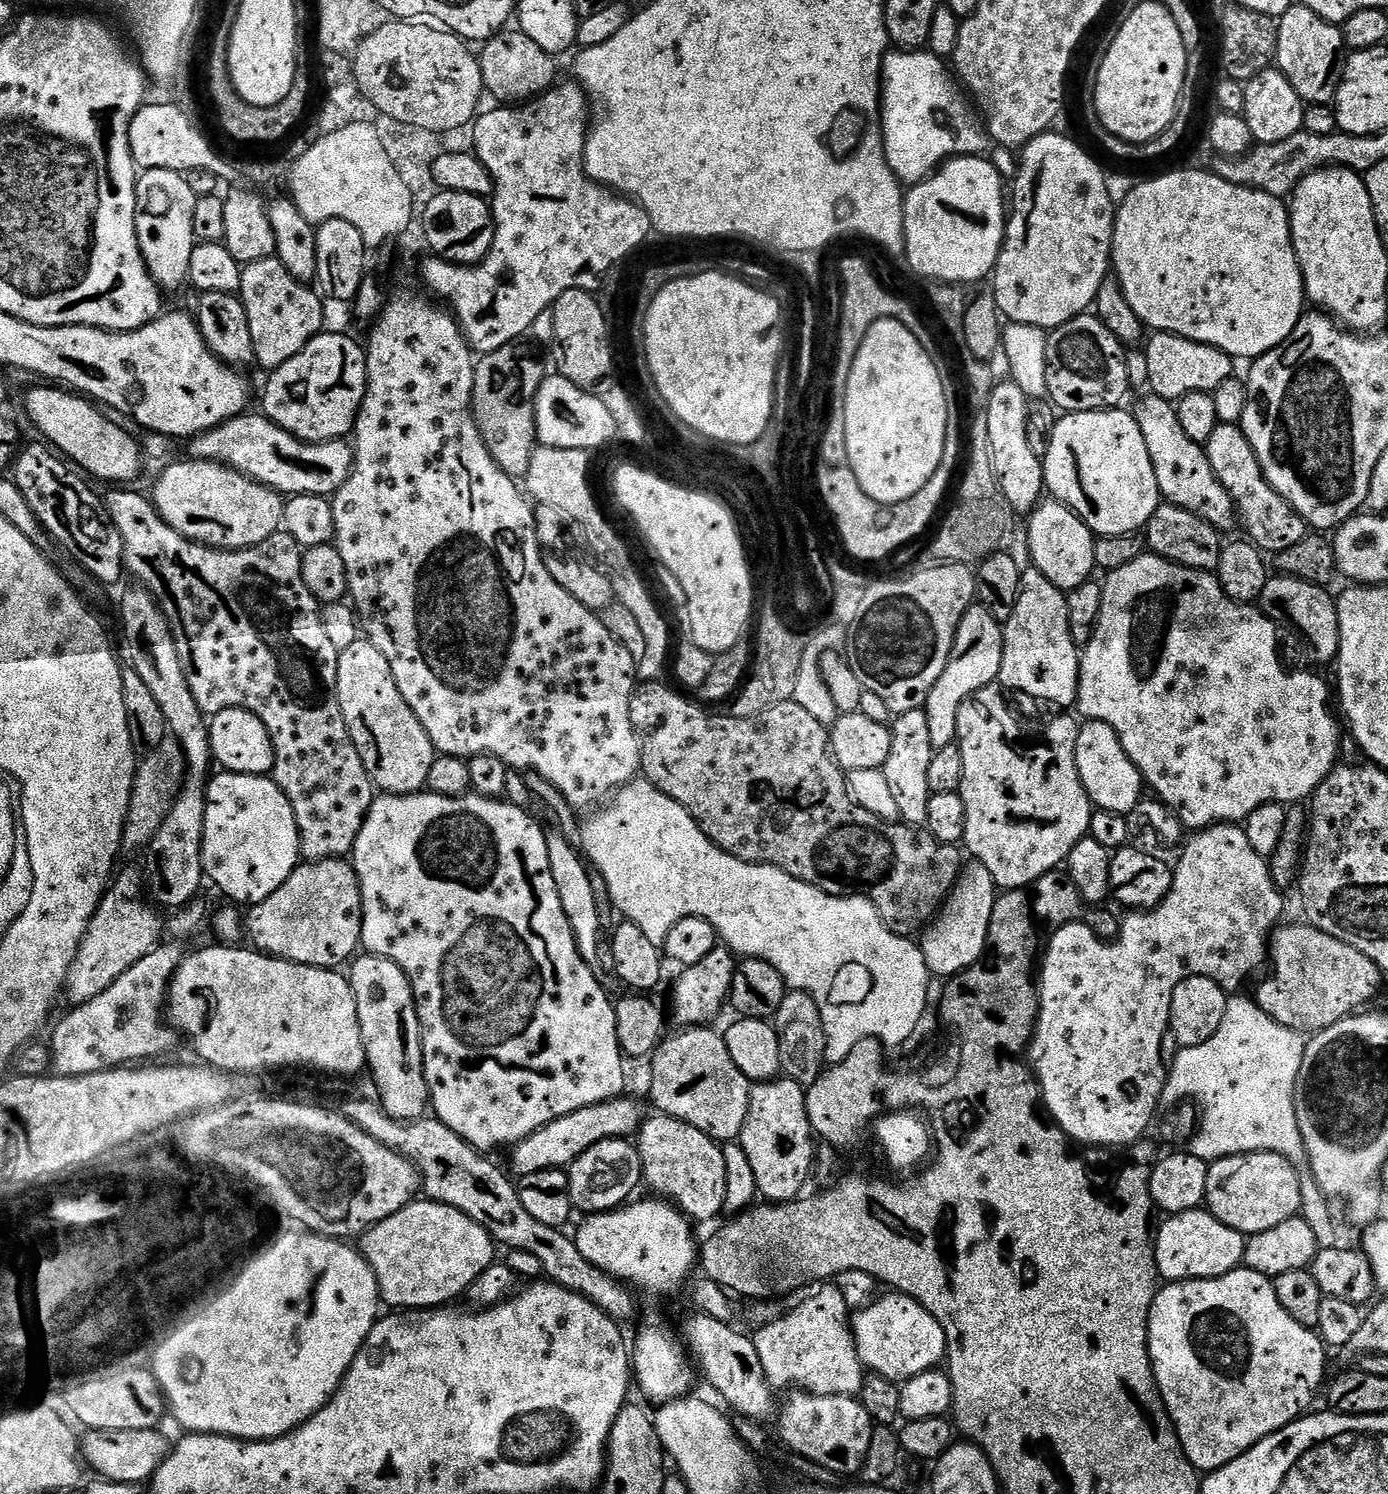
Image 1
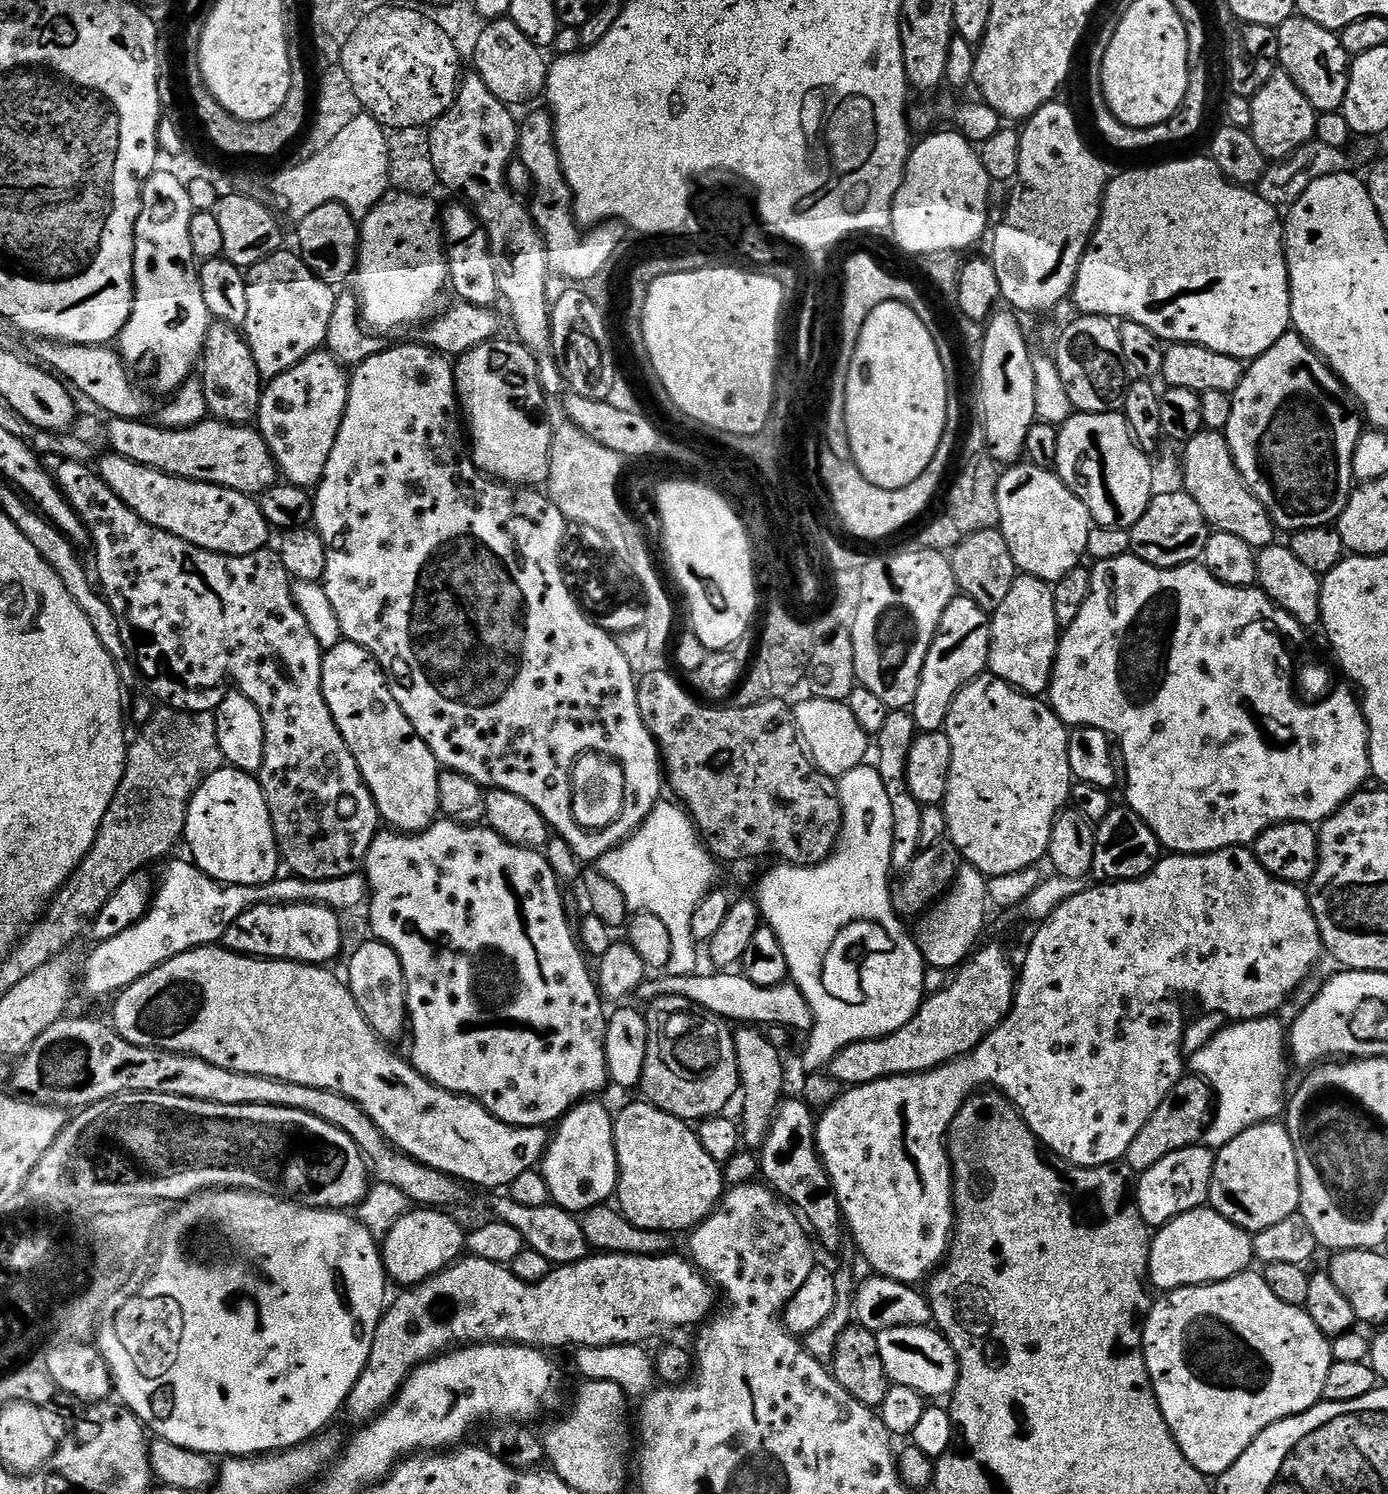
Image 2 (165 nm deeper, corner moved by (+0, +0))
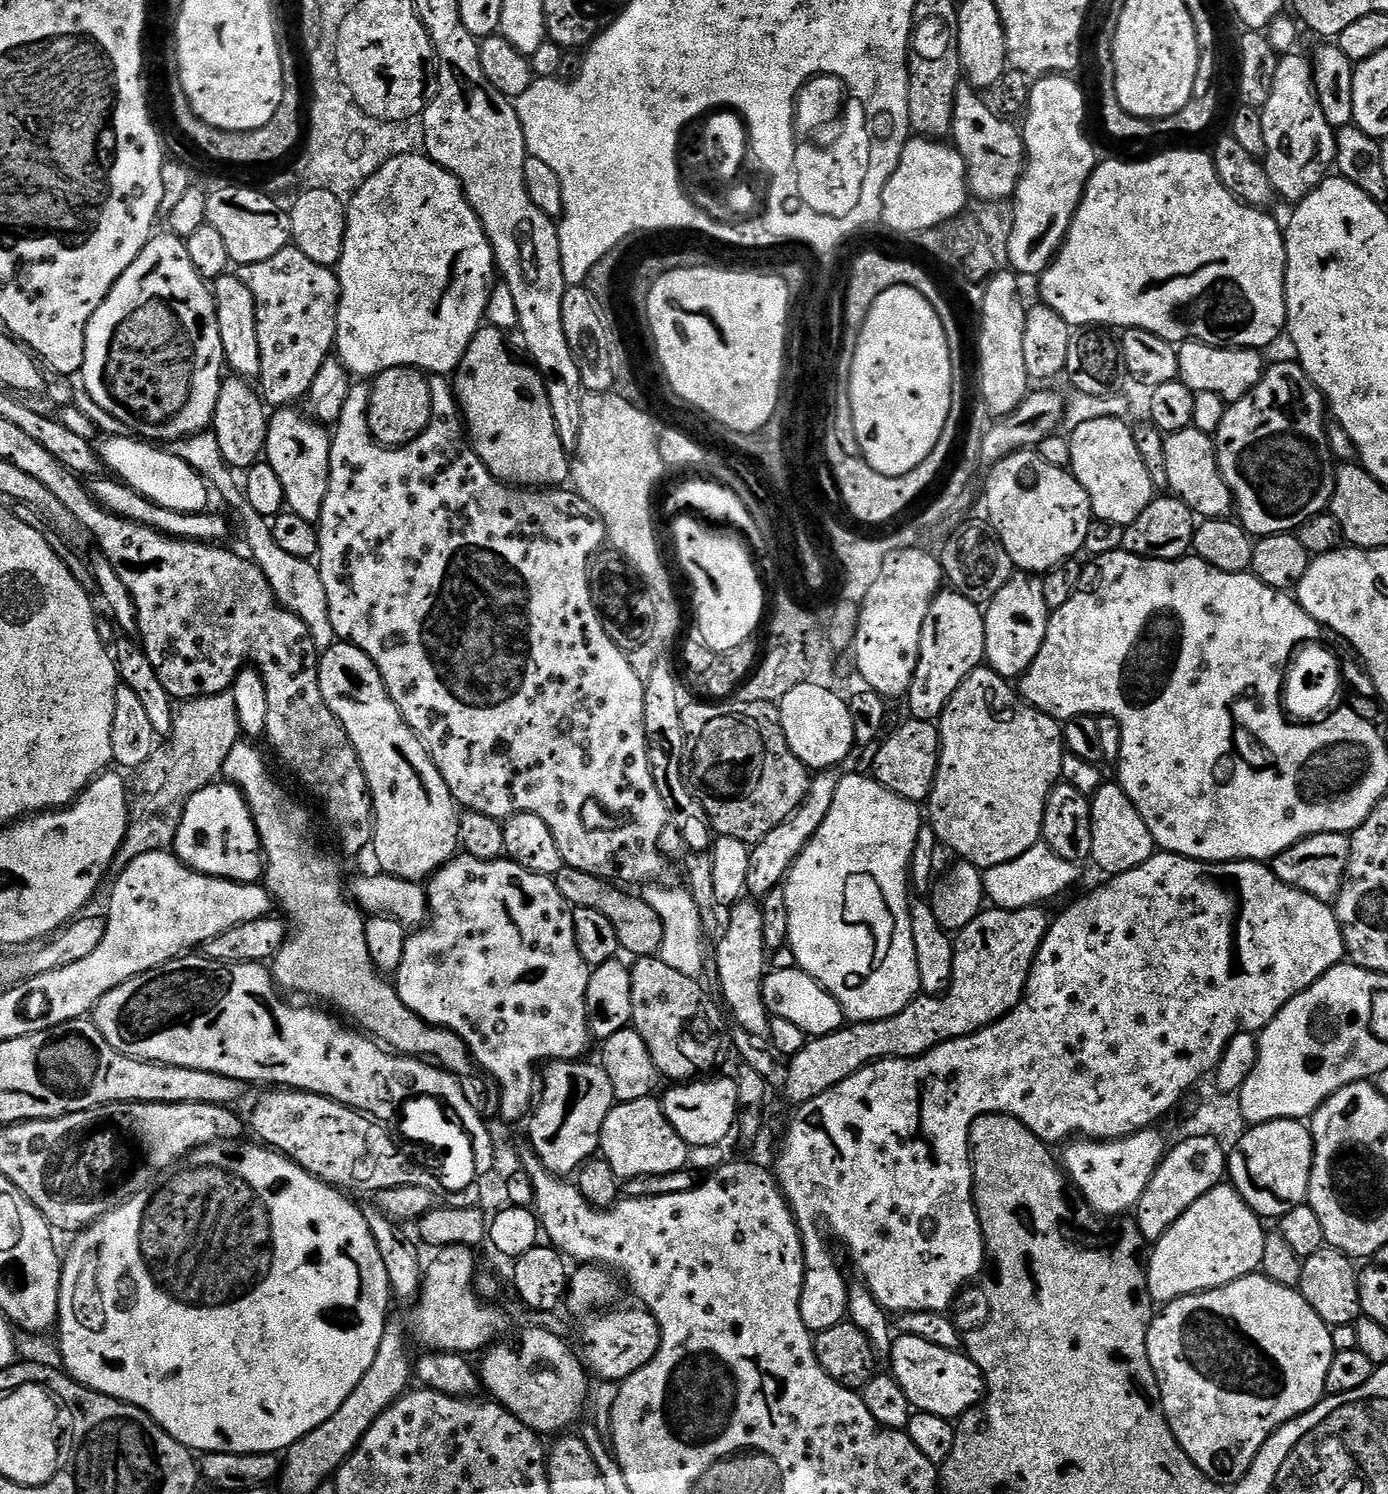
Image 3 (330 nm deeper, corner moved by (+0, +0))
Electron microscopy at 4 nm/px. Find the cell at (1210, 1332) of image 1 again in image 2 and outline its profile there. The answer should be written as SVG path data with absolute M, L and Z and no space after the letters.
M1245 1270L1229 1280L1220 1280L1217 1284L1197 1284L1190 1288L1171 1289L1160 1301L1153 1303L1146 1313L1143 1321L1144 1329L1144 1357L1148 1373L1152 1379L1152 1388L1158 1398L1158 1406L1186 1458L1196 1467L1203 1476L1219 1478L1238 1458L1242 1458L1244 1451L1274 1422L1285 1420L1291 1416L1302 1414L1310 1410L1314 1405L1321 1403L1326 1386L1326 1374L1330 1374L1330 1366L1334 1363L1332 1359L1332 1345L1329 1337L1314 1326L1314 1318L1304 1308L1298 1306L1286 1306L1286 1302L1280 1301L1266 1286L1263 1275L1259 1271Z

